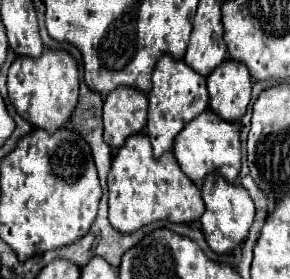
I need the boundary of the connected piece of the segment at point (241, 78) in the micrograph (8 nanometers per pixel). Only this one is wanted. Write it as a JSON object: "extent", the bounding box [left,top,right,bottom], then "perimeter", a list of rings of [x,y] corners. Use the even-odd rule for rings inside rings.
{"extent":[207,60,253,122],"perimeter":[[[225,60],[207,76],[209,106],[223,120],[237,122],[249,106],[251,86],[253,80],[245,64]]]}

